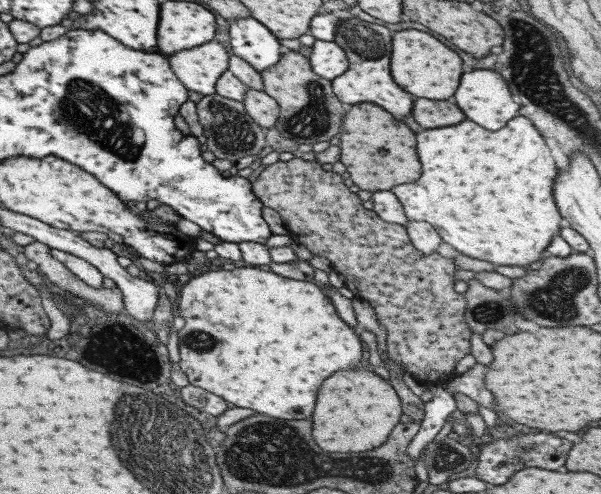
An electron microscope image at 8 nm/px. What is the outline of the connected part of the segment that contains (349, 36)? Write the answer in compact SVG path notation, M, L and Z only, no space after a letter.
M358 17L337 21L333 42L344 50L348 67L331 81L331 90L346 107L362 102L373 103L392 117L404 119L412 107L412 97L400 91L388 73L390 39L390 31L382 25L368 23Z

